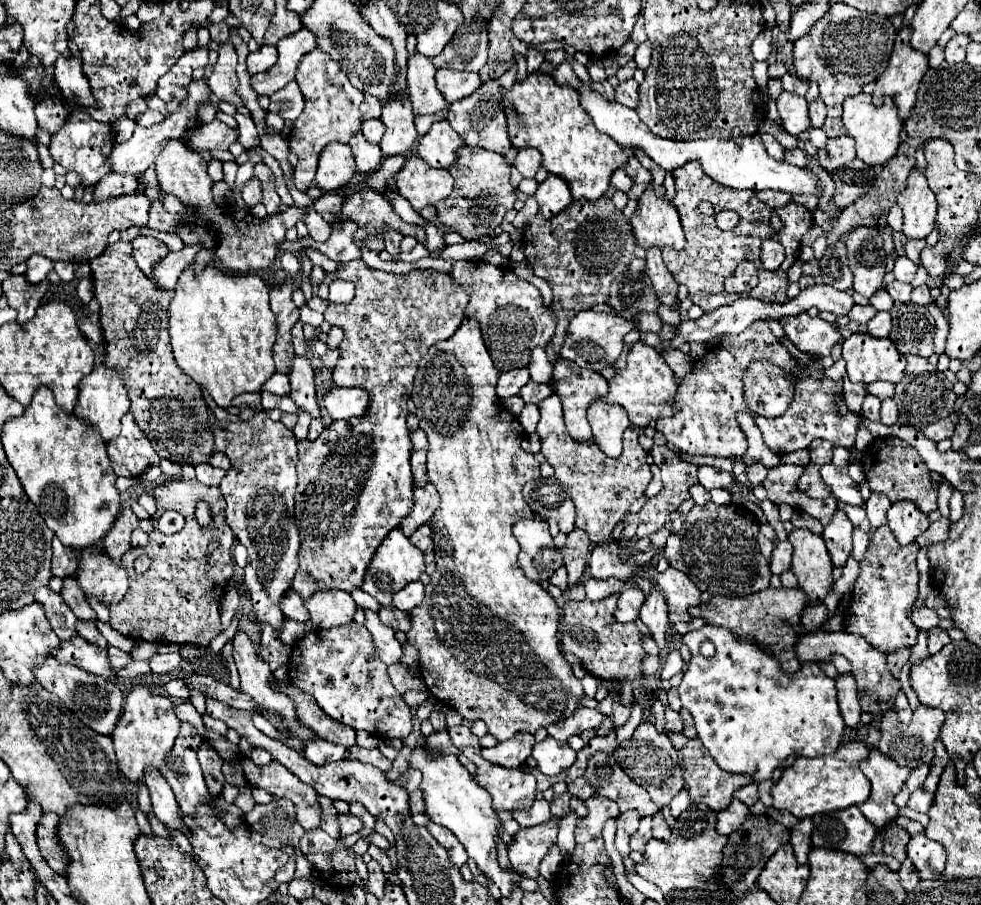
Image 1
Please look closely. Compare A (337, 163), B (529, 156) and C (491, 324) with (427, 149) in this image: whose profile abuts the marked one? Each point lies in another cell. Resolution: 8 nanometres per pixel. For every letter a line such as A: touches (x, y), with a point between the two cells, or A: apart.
A: apart
B: apart
C: apart

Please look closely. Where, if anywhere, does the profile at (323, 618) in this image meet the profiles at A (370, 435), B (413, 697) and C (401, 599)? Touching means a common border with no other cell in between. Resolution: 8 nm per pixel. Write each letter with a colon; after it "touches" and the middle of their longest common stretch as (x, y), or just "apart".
A: touches (326, 588)
B: apart
C: apart

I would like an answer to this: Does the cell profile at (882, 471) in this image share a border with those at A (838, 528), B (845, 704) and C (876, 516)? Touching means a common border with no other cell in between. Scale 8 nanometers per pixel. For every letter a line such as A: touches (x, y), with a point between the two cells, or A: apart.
A: apart
B: apart
C: touches (883, 494)

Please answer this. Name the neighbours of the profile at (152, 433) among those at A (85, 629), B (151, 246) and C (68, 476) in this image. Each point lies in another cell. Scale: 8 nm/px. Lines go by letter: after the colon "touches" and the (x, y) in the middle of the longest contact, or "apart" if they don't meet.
A: apart
B: touches (136, 262)
C: apart

